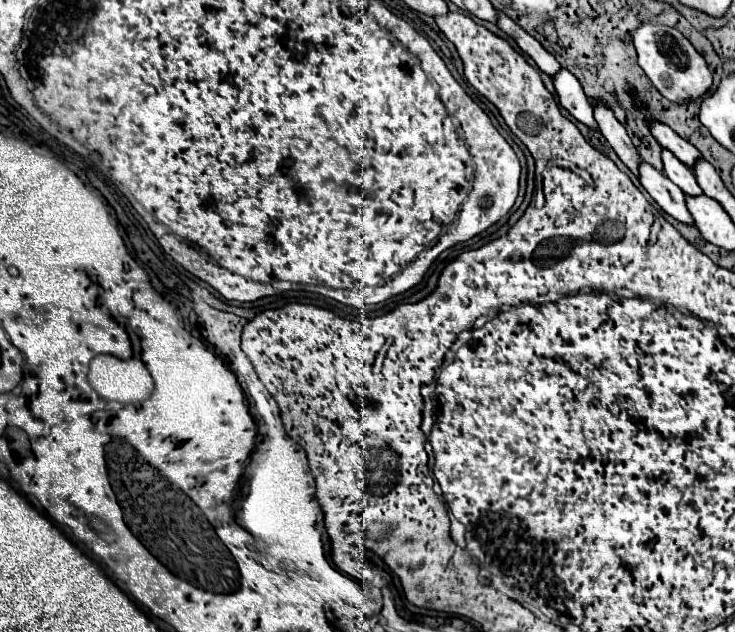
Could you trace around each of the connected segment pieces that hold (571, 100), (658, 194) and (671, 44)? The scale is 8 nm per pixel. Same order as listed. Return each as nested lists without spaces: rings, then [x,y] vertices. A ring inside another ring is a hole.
[[[561,69],[555,77],[553,77],[557,95],[559,95],[559,103],[583,125],[589,125],[589,129],[597,131],[597,121],[593,119],[593,107],[587,101],[581,83],[577,81],[577,77],[573,73],[569,73],[567,69]]]
[[[643,163],[639,167],[639,181],[645,187],[645,191],[657,201],[657,205],[671,215],[673,219],[685,223],[685,225],[693,225],[693,217],[685,205],[685,193],[679,191],[677,185],[673,185],[673,181],[669,177],[665,177],[663,173],[659,173],[655,167]]]
[[[641,25],[635,35],[633,43],[639,55],[639,67],[651,79],[659,93],[673,101],[673,103],[687,103],[705,95],[713,85],[713,75],[705,63],[705,59],[695,51],[695,47],[677,31],[667,25]]]

